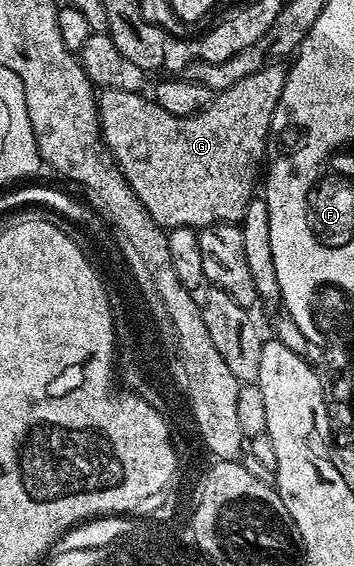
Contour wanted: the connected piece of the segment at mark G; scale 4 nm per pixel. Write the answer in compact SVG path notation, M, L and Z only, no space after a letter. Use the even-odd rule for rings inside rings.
M270 63L254 75L246 75L246 79L234 83L234 87L215 94L205 109L189 117L162 111L155 100L148 98L147 101L143 92L105 88L99 94L100 132L104 135L104 144L120 165L142 207L150 211L161 227L165 230L190 227L199 231L206 225L241 221L254 196L252 188L256 185L256 172L259 169L261 172L266 161L274 111L287 78L288 69L283 64Z

